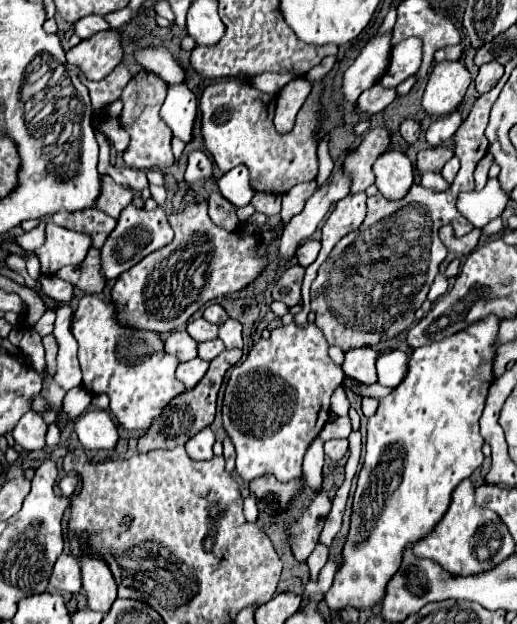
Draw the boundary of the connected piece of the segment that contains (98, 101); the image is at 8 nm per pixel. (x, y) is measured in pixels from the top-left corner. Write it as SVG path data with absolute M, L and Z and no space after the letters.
M118 65L108 77L104 77L102 81L88 81L88 79L82 79L82 83L88 87L90 91L90 97L92 97L92 105L94 105L94 125L102 119L100 109L112 101L116 101L120 97L120 91L124 87L124 83L128 83L132 75L128 73L128 69L124 65Z

